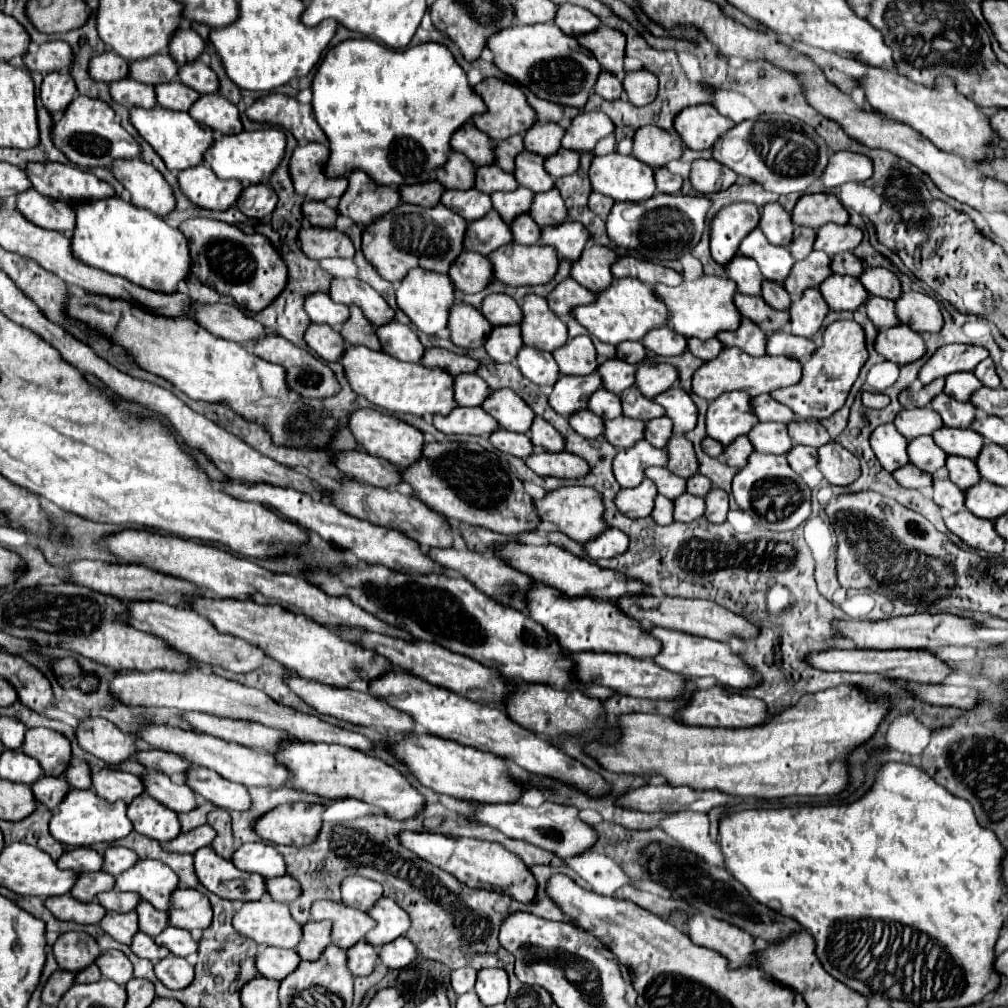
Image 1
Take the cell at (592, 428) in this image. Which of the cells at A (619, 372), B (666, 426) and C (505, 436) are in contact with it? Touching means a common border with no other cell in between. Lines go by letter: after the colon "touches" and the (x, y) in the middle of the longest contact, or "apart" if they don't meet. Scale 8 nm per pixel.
A: apart
B: apart
C: apart

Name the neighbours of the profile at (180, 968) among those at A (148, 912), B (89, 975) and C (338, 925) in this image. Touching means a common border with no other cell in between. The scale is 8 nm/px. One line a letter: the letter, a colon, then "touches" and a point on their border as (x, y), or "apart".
A: apart
B: apart
C: apart

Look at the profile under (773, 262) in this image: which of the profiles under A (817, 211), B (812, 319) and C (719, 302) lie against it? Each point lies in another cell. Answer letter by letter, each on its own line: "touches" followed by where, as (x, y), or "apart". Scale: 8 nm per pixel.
A: apart
B: apart
C: apart

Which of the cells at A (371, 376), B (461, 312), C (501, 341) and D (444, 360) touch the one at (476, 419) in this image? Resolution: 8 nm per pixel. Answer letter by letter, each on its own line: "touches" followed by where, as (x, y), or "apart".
A: touches (444, 415)
B: apart
C: apart
D: apart

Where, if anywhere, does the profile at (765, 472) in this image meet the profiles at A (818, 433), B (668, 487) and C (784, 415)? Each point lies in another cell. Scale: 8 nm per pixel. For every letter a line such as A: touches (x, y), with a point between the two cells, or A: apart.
A: apart
B: apart
C: apart

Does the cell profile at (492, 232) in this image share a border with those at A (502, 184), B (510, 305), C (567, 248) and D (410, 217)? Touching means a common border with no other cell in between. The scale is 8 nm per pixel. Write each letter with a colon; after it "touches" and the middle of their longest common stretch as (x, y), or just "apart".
A: apart
B: apart
C: apart
D: touches (464, 237)

